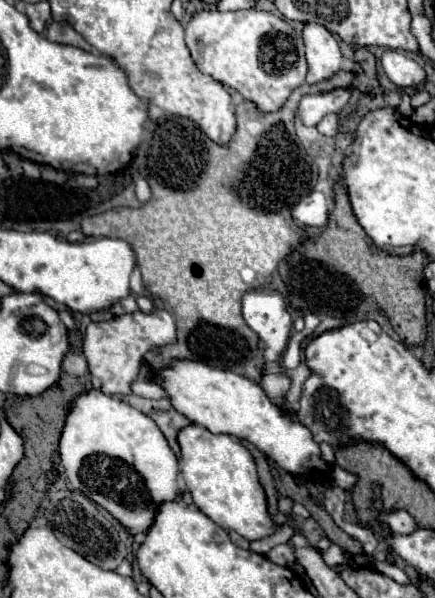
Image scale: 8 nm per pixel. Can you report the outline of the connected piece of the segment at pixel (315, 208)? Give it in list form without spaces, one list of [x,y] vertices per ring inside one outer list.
[[[314,190],[292,208],[292,216],[306,226],[324,226],[328,222],[328,198]]]

